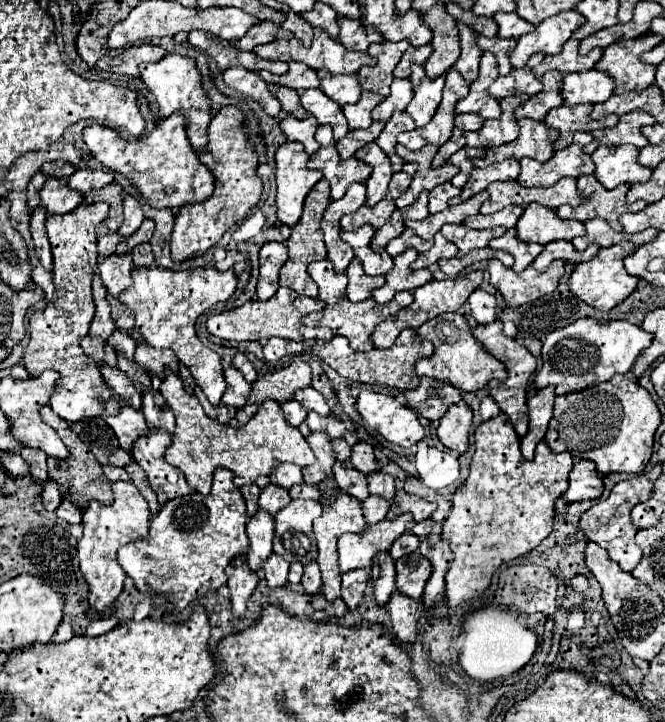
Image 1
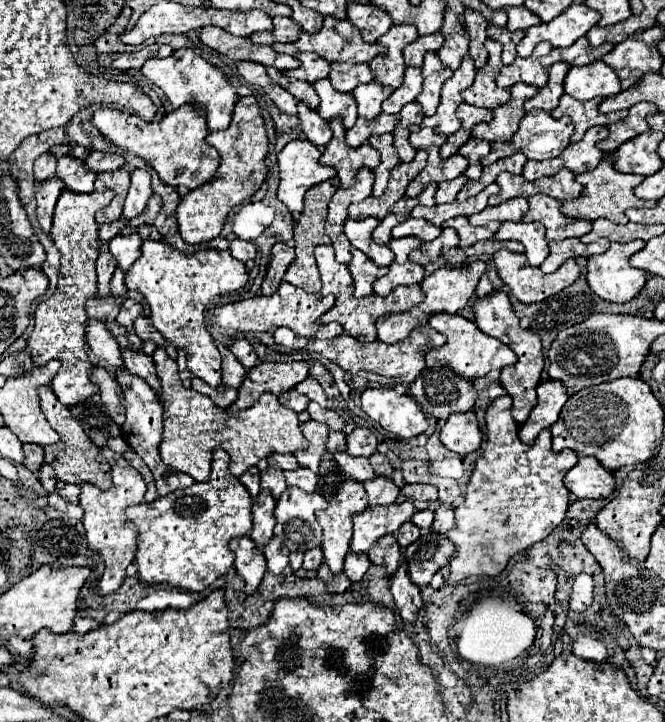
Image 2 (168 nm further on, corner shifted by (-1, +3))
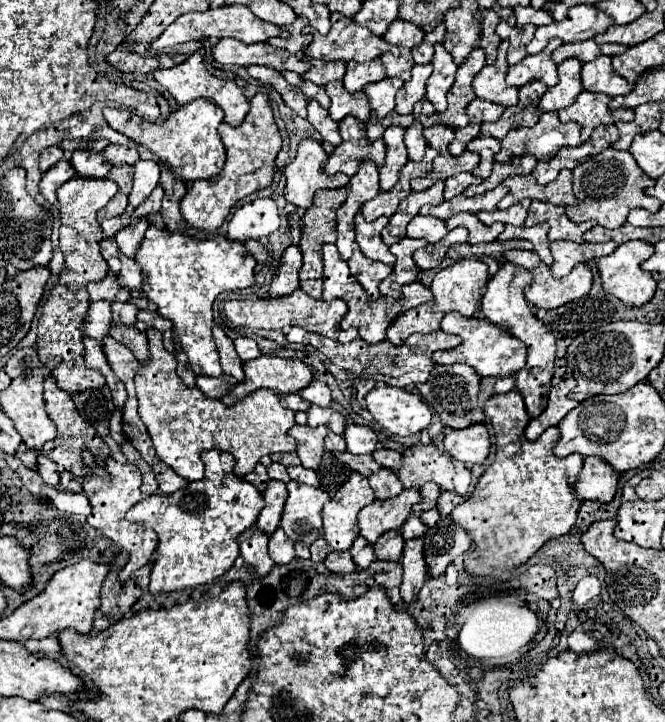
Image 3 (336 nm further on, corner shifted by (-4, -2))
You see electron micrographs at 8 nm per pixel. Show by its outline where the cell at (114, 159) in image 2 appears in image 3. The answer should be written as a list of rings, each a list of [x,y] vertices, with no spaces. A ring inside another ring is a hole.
[[[109,145],[103,151],[103,157],[111,165],[135,165],[139,155],[133,147],[123,147],[123,145]]]

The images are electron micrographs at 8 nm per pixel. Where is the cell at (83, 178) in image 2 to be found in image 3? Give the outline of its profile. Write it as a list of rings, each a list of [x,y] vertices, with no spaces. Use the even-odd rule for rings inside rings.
[[[73,151],[71,165],[77,175],[85,179],[103,179],[111,169],[111,165],[103,161],[101,153],[95,151]]]

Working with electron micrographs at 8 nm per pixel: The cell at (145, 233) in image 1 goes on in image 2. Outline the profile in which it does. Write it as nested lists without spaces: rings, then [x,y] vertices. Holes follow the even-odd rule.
[[[152,194],[150,200],[148,200],[148,204],[146,204],[146,208],[144,208],[144,212],[142,212],[142,216],[136,216],[136,220],[130,220],[128,226],[132,230],[138,230],[138,226],[142,226],[144,222],[152,222],[158,216],[160,206],[162,206],[162,200],[158,200],[158,196]]]

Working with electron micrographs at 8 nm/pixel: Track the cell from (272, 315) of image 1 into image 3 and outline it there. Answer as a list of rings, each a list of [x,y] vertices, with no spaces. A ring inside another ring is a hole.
[[[301,289],[277,297],[277,299],[253,299],[253,301],[227,301],[225,303],[225,315],[229,319],[229,323],[233,327],[249,327],[249,329],[279,329],[285,331],[293,325],[303,327],[305,331],[313,331],[313,333],[327,333],[329,329],[333,329],[347,313],[347,303],[341,299],[333,299],[333,301],[323,301],[323,299],[313,299],[307,293],[303,293]]]

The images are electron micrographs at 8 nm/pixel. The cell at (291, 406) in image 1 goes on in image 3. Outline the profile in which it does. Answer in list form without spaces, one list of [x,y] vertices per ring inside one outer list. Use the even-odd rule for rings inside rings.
[[[289,393],[289,395],[283,395],[281,397],[281,405],[291,409],[291,411],[307,411],[311,407],[309,401],[305,401],[303,397],[299,397],[297,393]]]

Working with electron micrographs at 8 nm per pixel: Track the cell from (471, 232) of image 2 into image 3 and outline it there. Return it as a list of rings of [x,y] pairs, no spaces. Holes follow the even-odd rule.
[[[459,213],[459,215],[451,217],[451,219],[447,219],[445,225],[447,225],[449,231],[455,229],[455,227],[467,227],[467,231],[469,231],[469,243],[473,243],[473,245],[475,243],[489,243],[489,241],[497,239],[497,235],[503,231],[501,223],[485,227],[477,219],[477,215],[469,215],[469,213]]]

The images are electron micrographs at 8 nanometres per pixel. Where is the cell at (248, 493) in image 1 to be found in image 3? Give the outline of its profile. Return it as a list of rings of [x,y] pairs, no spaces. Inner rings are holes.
[[[259,463],[259,465],[249,473],[249,475],[245,475],[243,479],[245,479],[245,481],[249,481],[249,483],[253,483],[253,485],[257,487],[257,491],[259,491],[259,493],[263,493],[263,491],[267,489],[267,483],[269,483],[267,469],[265,469],[261,463]]]

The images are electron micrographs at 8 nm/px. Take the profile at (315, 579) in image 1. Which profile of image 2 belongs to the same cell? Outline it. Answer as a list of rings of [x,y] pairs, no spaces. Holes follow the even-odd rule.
[[[320,546],[310,548],[310,550],[304,554],[304,568],[306,568],[306,570],[318,570],[320,564],[322,564],[322,548],[320,548]]]

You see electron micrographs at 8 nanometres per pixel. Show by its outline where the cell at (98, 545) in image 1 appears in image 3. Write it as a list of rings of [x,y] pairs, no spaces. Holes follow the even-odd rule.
[[[87,451],[83,455],[83,461],[85,461],[85,465],[91,467],[91,473],[83,477],[83,491],[85,491],[85,495],[87,495],[89,503],[91,503],[91,515],[87,517],[87,523],[91,527],[95,527],[99,533],[103,533],[103,537],[111,539],[117,547],[121,547],[123,551],[129,553],[127,565],[119,571],[119,581],[125,583],[133,571],[137,571],[139,567],[143,567],[151,559],[151,555],[153,555],[153,551],[157,547],[157,535],[153,535],[151,529],[145,529],[141,525],[135,525],[135,523],[129,523],[125,519],[127,509],[143,499],[143,494],[139,489],[142,485],[141,471],[131,463],[121,465],[121,463],[117,463],[113,459],[107,459],[107,467],[101,469],[101,467],[95,465],[91,453],[87,453]]]

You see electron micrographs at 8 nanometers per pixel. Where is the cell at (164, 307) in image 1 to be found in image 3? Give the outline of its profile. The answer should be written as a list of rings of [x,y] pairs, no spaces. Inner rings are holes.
[[[149,227],[135,261],[143,273],[143,293],[157,305],[157,313],[173,323],[173,331],[181,339],[193,373],[221,377],[223,371],[211,335],[211,305],[223,291],[237,291],[253,285],[255,261],[247,257],[243,243],[229,241],[221,235],[211,239],[191,239]]]

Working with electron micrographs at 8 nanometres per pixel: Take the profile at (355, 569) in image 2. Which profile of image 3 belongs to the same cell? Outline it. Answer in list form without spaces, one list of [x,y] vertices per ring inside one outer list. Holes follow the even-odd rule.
[[[357,537],[355,541],[353,541],[353,545],[351,545],[351,557],[353,557],[353,561],[355,561],[355,565],[357,565],[357,569],[367,569],[369,565],[371,565],[371,561],[375,559],[375,555],[373,555],[373,547],[363,539],[363,537]]]

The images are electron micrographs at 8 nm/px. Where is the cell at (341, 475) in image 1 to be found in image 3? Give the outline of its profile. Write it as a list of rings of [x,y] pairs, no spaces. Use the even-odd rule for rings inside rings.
[[[343,451],[343,453],[335,453],[335,457],[337,457],[341,463],[349,465],[351,471],[361,473],[363,477],[369,477],[369,475],[373,475],[373,473],[377,473],[377,471],[381,469],[381,467],[373,461],[371,455],[351,455],[351,453]]]

